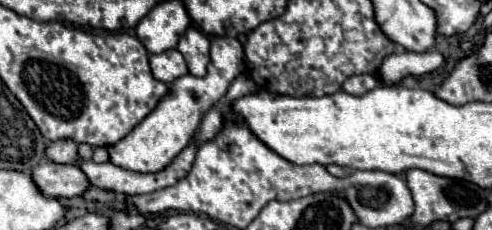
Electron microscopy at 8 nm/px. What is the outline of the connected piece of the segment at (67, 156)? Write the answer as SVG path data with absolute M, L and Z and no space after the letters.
M54 140L46 146L46 156L58 164L74 164L78 160L78 148L72 140Z

